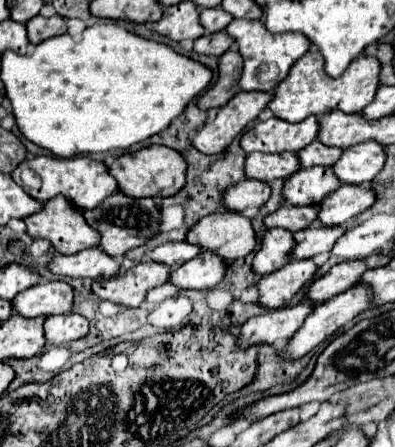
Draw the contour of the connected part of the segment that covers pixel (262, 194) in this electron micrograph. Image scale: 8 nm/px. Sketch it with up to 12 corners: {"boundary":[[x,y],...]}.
{"boundary":[[243,180],[225,192],[225,208],[261,208],[271,186]]}

